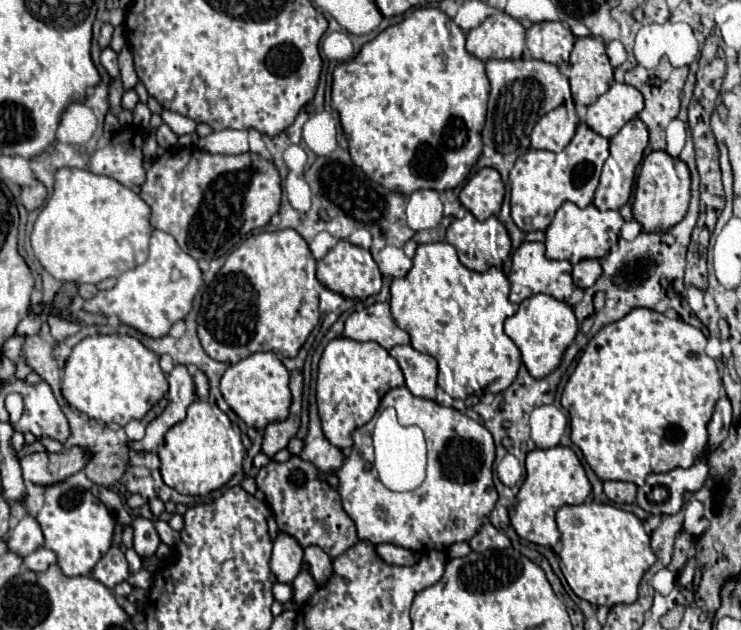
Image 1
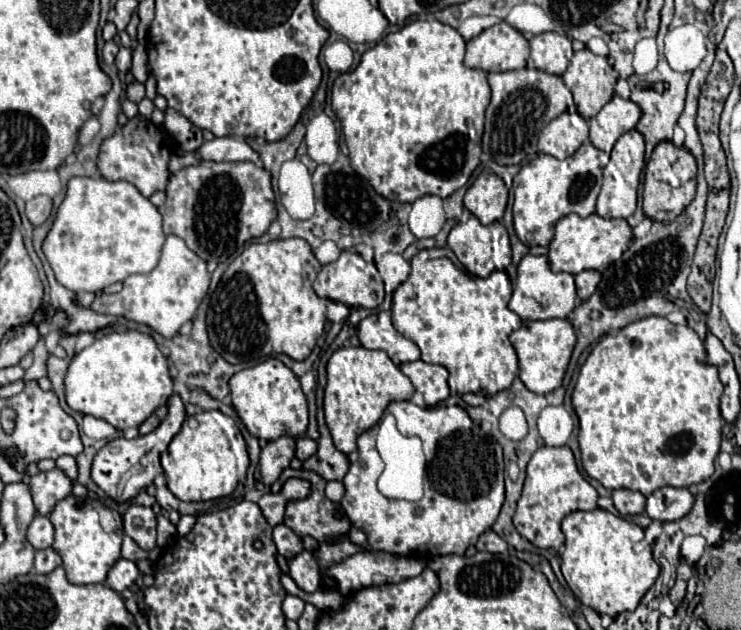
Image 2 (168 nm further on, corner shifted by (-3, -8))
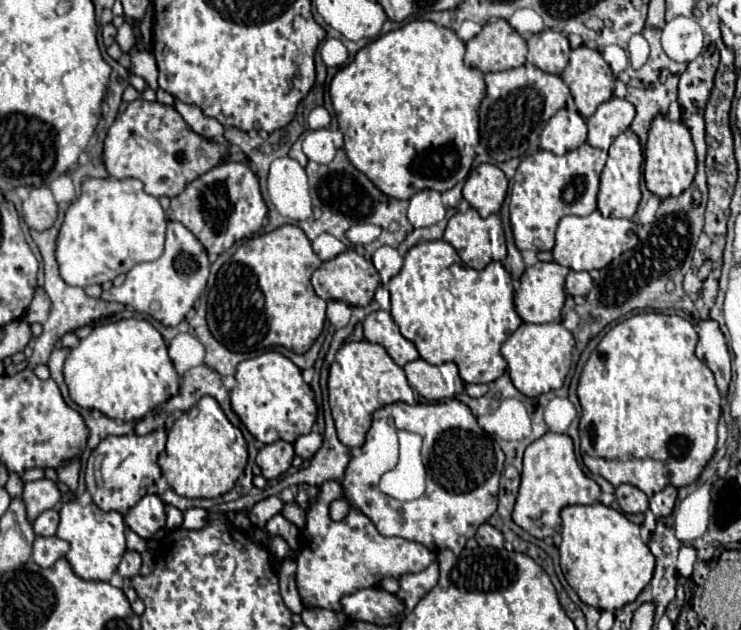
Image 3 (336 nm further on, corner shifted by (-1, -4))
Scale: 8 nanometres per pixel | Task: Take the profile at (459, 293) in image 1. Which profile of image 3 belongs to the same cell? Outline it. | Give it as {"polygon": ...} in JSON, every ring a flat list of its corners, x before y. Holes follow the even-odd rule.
{"polygon":[[445,240,419,242,405,254,405,264,387,284,391,292,391,316,401,334,411,340,429,364,455,362,467,384,489,384,503,368,491,366,501,356,501,344,523,322,515,312,515,288,501,262,483,270,463,264]]}

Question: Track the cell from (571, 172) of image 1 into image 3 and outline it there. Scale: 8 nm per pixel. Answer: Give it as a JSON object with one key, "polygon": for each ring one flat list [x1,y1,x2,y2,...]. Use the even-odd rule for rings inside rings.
{"polygon":[[589,144,579,146,563,156,539,150,521,160,517,166,511,188,509,204,510,223,513,226,515,246,519,250,551,250,555,244,557,222,567,214,589,216,597,210,597,190,599,176,605,166,607,152,593,148]]}

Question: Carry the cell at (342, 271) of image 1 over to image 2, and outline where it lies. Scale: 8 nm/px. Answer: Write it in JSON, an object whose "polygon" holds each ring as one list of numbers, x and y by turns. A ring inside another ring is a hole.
{"polygon":[[343,250,341,256,331,262,325,264,313,284,315,292,319,298,325,300,335,300,341,304,347,304,351,308,377,308,383,304,383,280,375,268,373,262,365,262,357,252,351,250]]}

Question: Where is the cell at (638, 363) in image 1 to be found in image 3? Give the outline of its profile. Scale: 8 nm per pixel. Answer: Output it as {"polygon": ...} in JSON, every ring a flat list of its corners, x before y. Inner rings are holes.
{"polygon":[[639,312,633,314,631,318,615,324,599,342,597,350,589,356,587,364,585,364,585,372,579,378,579,386,577,386,577,396,581,402,581,422,579,422,579,434,581,434,581,456,583,456,583,464,593,472,603,476,605,480,609,480,615,488,619,484,631,484,637,486,639,490,643,490,647,496,653,496,657,492,661,492,665,486,673,486,673,488,681,488,681,486,689,486,693,484,699,474,703,472,703,468,707,466,707,462,713,458,715,454,715,444,717,444,717,424,719,424,719,416,721,416,721,394,719,388,715,384,713,372,695,356,695,346,697,346,697,332,695,326,677,316,677,314,659,314,659,312]]}

